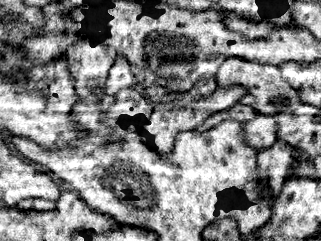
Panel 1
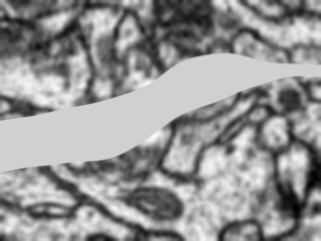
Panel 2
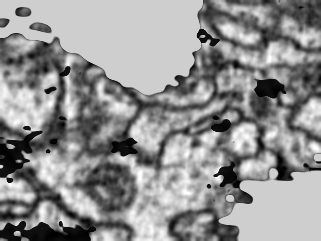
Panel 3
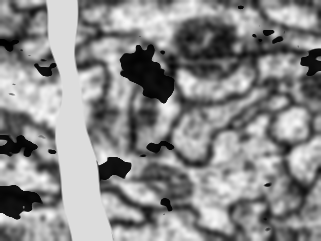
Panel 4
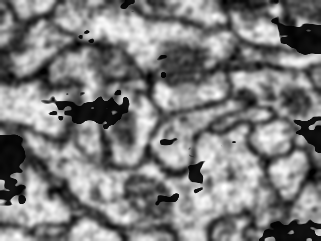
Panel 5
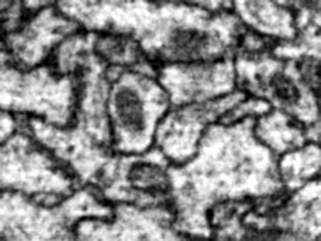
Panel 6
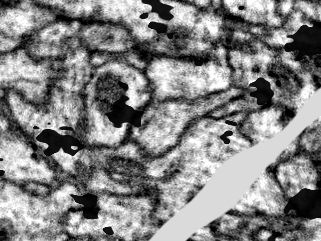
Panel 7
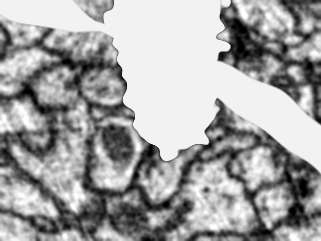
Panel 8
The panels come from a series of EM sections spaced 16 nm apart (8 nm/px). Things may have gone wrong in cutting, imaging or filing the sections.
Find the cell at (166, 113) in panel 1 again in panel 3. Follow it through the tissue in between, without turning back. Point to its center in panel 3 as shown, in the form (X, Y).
(148, 134)

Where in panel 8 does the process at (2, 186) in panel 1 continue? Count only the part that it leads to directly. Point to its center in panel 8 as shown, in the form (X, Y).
(9, 191)

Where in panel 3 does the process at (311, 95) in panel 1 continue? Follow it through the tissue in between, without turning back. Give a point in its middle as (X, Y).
(292, 85)

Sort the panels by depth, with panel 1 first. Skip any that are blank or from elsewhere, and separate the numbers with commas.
1, 2, 3, 4, 5, 6, 7, 8

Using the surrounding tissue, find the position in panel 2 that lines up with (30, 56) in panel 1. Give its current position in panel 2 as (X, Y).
(46, 30)

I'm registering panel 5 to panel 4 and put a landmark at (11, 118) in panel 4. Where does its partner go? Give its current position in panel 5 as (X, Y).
(10, 128)

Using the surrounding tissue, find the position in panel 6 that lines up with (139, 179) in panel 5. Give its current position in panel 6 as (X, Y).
(144, 163)

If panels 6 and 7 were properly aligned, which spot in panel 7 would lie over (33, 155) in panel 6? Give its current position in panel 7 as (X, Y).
(13, 141)

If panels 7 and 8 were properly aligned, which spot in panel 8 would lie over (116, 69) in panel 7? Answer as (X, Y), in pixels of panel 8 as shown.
(117, 121)

